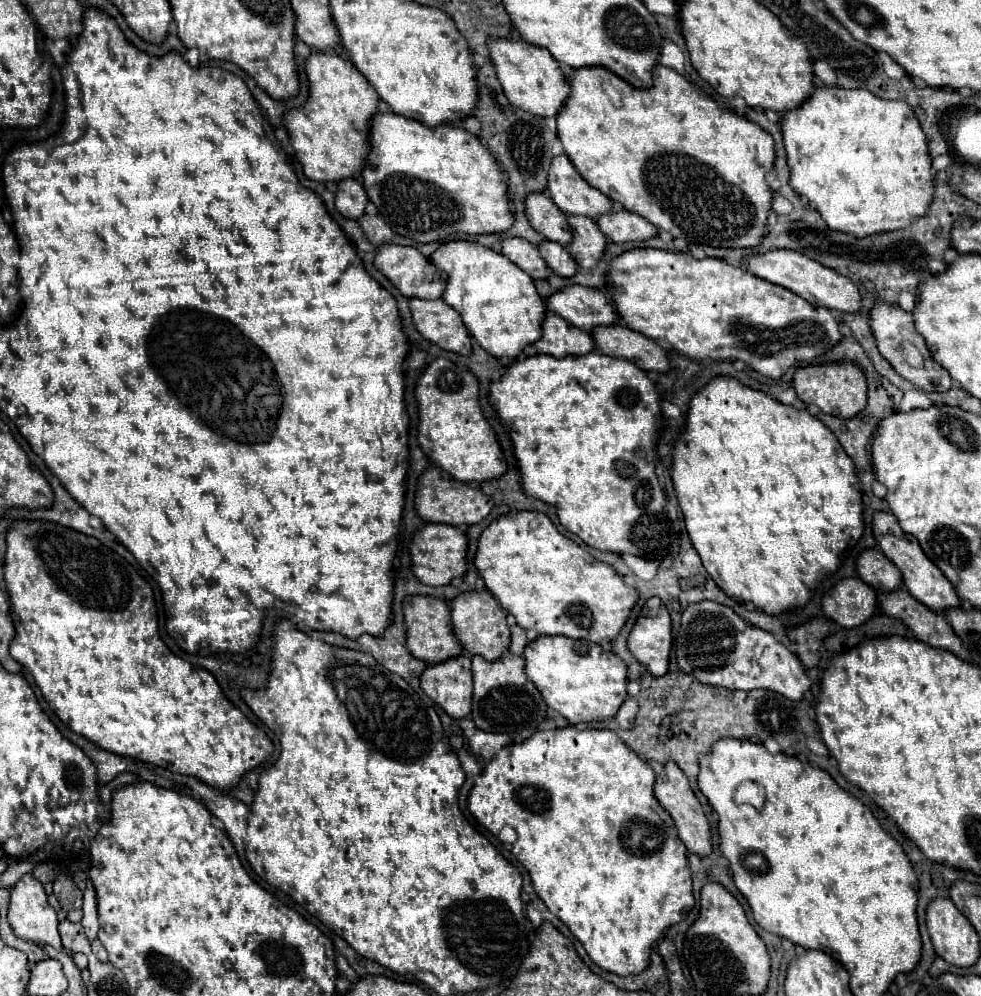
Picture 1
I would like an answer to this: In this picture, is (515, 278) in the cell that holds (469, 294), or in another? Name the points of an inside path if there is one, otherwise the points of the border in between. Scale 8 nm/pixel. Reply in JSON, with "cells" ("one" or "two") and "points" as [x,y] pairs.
{"cells":"one","points":[[493,286]]}

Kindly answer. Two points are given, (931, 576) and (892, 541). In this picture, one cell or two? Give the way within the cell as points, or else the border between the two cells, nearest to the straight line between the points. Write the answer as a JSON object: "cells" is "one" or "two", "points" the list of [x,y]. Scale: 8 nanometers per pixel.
{"cells":"one","points":[[916,553]]}

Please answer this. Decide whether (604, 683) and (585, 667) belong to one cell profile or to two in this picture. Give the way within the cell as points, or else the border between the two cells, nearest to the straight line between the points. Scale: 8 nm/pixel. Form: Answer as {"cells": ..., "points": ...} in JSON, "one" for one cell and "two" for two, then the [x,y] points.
{"cells":"one","points":[[603,685]]}

